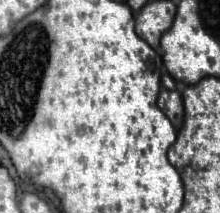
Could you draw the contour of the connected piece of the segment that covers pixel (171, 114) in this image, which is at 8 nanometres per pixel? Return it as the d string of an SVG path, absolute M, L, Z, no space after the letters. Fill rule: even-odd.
M162 89L160 97L158 97L158 107L172 121L172 125L178 125L176 129L182 129L180 125L184 121L184 105L182 105L182 95L178 91Z

